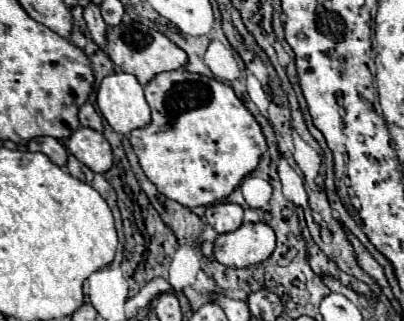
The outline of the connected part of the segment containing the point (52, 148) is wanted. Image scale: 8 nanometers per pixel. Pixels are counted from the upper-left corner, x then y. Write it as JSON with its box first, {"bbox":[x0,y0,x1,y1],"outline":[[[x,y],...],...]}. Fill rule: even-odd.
{"bbox":[28,137,68,167],"outline":[[[38,137],[38,139],[32,139],[28,143],[28,149],[30,151],[40,151],[40,153],[48,155],[48,159],[52,163],[56,163],[58,167],[64,167],[66,161],[68,161],[68,153],[66,153],[64,145],[60,141],[56,141],[54,137]]]}

